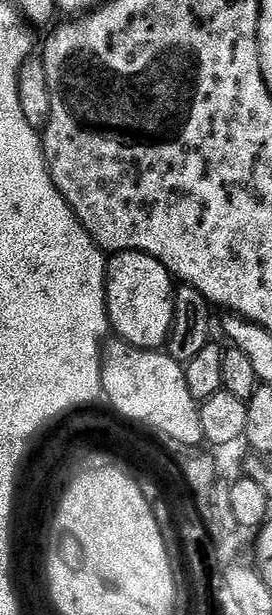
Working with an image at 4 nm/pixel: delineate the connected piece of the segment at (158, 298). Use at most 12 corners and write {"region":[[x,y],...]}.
{"region":[[144,253],[107,262],[107,320],[138,349],[162,350],[173,278]]}

